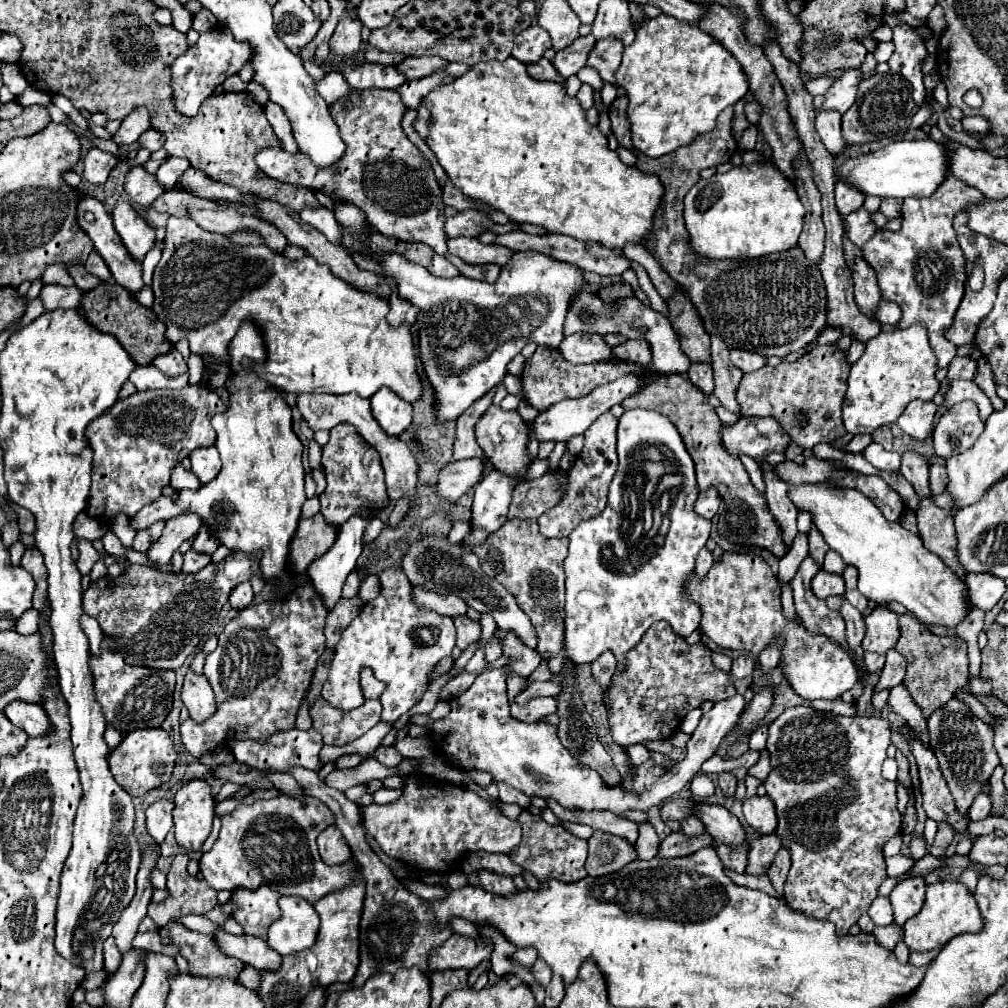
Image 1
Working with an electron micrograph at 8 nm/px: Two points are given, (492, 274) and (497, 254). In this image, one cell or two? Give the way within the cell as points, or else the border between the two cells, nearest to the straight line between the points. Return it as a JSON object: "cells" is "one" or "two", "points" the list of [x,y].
{"cells":"two","points":[[448,252],[451,253],[451,255],[460,257],[466,264],[471,264],[472,266],[479,266],[484,264],[497,264],[501,266]]}

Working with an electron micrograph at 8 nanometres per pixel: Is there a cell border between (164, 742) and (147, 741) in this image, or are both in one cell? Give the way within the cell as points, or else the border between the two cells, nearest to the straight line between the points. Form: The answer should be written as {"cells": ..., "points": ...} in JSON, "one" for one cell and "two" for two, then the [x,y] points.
{"cells":"one","points":[[155,739]]}

